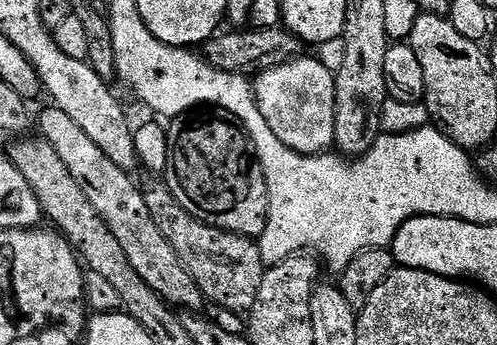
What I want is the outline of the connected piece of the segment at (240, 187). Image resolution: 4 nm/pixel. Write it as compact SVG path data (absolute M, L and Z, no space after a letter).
M194 111L171 120L166 135L164 183L172 191L174 205L213 229L251 239L261 237L268 223L268 187L241 125L210 111Z

